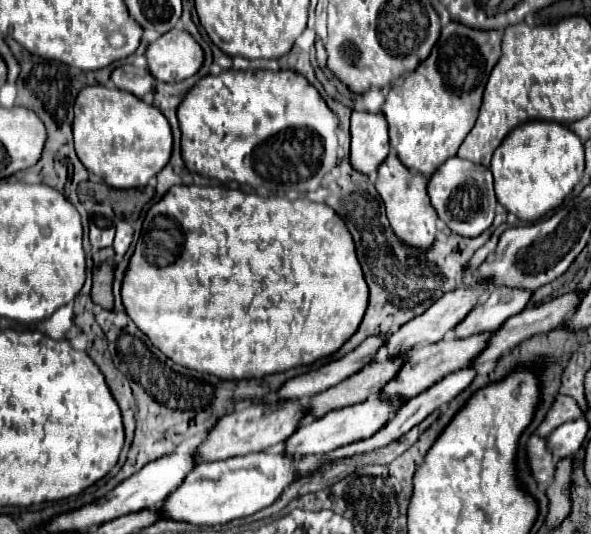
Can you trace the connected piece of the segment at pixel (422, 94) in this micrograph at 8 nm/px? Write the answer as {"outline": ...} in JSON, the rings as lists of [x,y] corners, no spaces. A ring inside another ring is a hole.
{"outline":[[[450,21],[442,27],[434,53],[386,95],[382,113],[388,119],[390,145],[408,169],[432,175],[448,157],[454,157],[476,123],[486,81],[502,55],[502,33],[470,29]]]}

